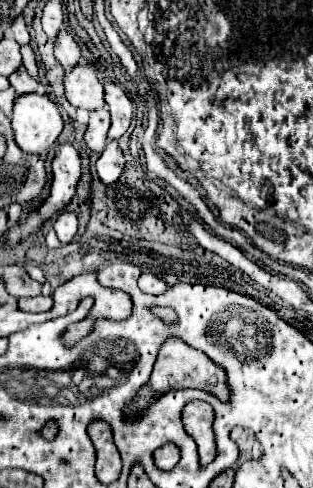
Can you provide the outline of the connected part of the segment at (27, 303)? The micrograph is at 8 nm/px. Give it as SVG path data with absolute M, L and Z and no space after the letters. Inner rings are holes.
M37 296L37 298L19 298L17 300L19 308L25 312L45 312L53 306L51 296Z

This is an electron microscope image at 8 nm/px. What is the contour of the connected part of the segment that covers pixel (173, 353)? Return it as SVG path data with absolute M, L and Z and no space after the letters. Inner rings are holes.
M167 338L163 344L161 344L161 350L157 354L157 362L155 362L155 370L151 374L151 382L149 382L149 388L145 388L141 392L141 398L135 398L133 402L127 404L125 409L125 416L127 420L133 421L138 419L145 408L152 404L156 400L156 394L159 392L167 392L167 390L179 390L179 388L201 388L201 390L207 390L211 392L213 396L216 396L222 402L228 402L230 399L230 390L226 381L226 373L217 366L207 354L203 354L201 350L195 350L195 348L189 348L189 346L181 346L179 350L179 344L183 344L179 338ZM179 354L191 354L191 356L179 356Z

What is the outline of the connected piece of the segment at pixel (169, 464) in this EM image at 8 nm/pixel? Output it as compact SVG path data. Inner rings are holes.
M173 443L165 444L164 446L155 450L155 464L161 470L171 470L177 462L179 462L179 448Z

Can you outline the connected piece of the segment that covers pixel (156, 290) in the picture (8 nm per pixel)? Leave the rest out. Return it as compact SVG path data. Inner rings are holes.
M141 274L139 288L147 294L163 294L167 290L167 284L161 278L157 278L155 274Z

